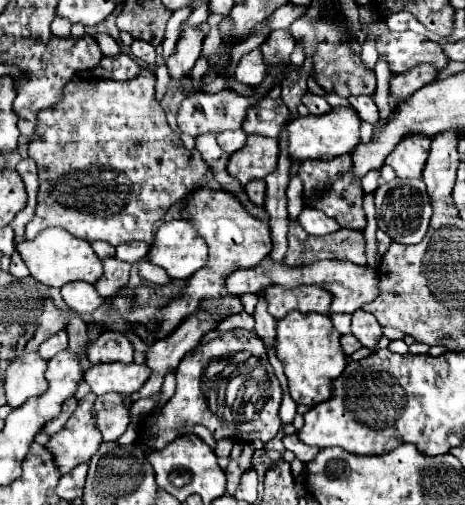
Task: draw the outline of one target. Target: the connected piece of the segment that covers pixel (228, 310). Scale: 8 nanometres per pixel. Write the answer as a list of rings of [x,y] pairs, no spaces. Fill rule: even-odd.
[[[208,187],[196,189],[194,197],[188,199],[188,205],[186,205],[182,217],[190,219],[194,223],[196,231],[206,239],[206,245],[210,249],[210,259],[208,259],[206,267],[202,267],[188,279],[188,287],[184,289],[182,299],[168,303],[156,315],[156,319],[158,319],[156,337],[158,339],[166,337],[170,331],[174,331],[184,317],[188,317],[190,313],[194,313],[198,309],[220,313],[221,318],[217,323],[244,311],[240,297],[232,296],[226,291],[224,279],[226,279],[226,275],[234,273],[236,269],[256,267],[272,249],[268,223],[264,219],[254,219],[254,215],[250,215],[250,211],[246,211],[242,201],[236,199],[236,195],[230,195],[230,191],[214,191]],[[200,299],[208,301],[208,304],[200,305]]]

